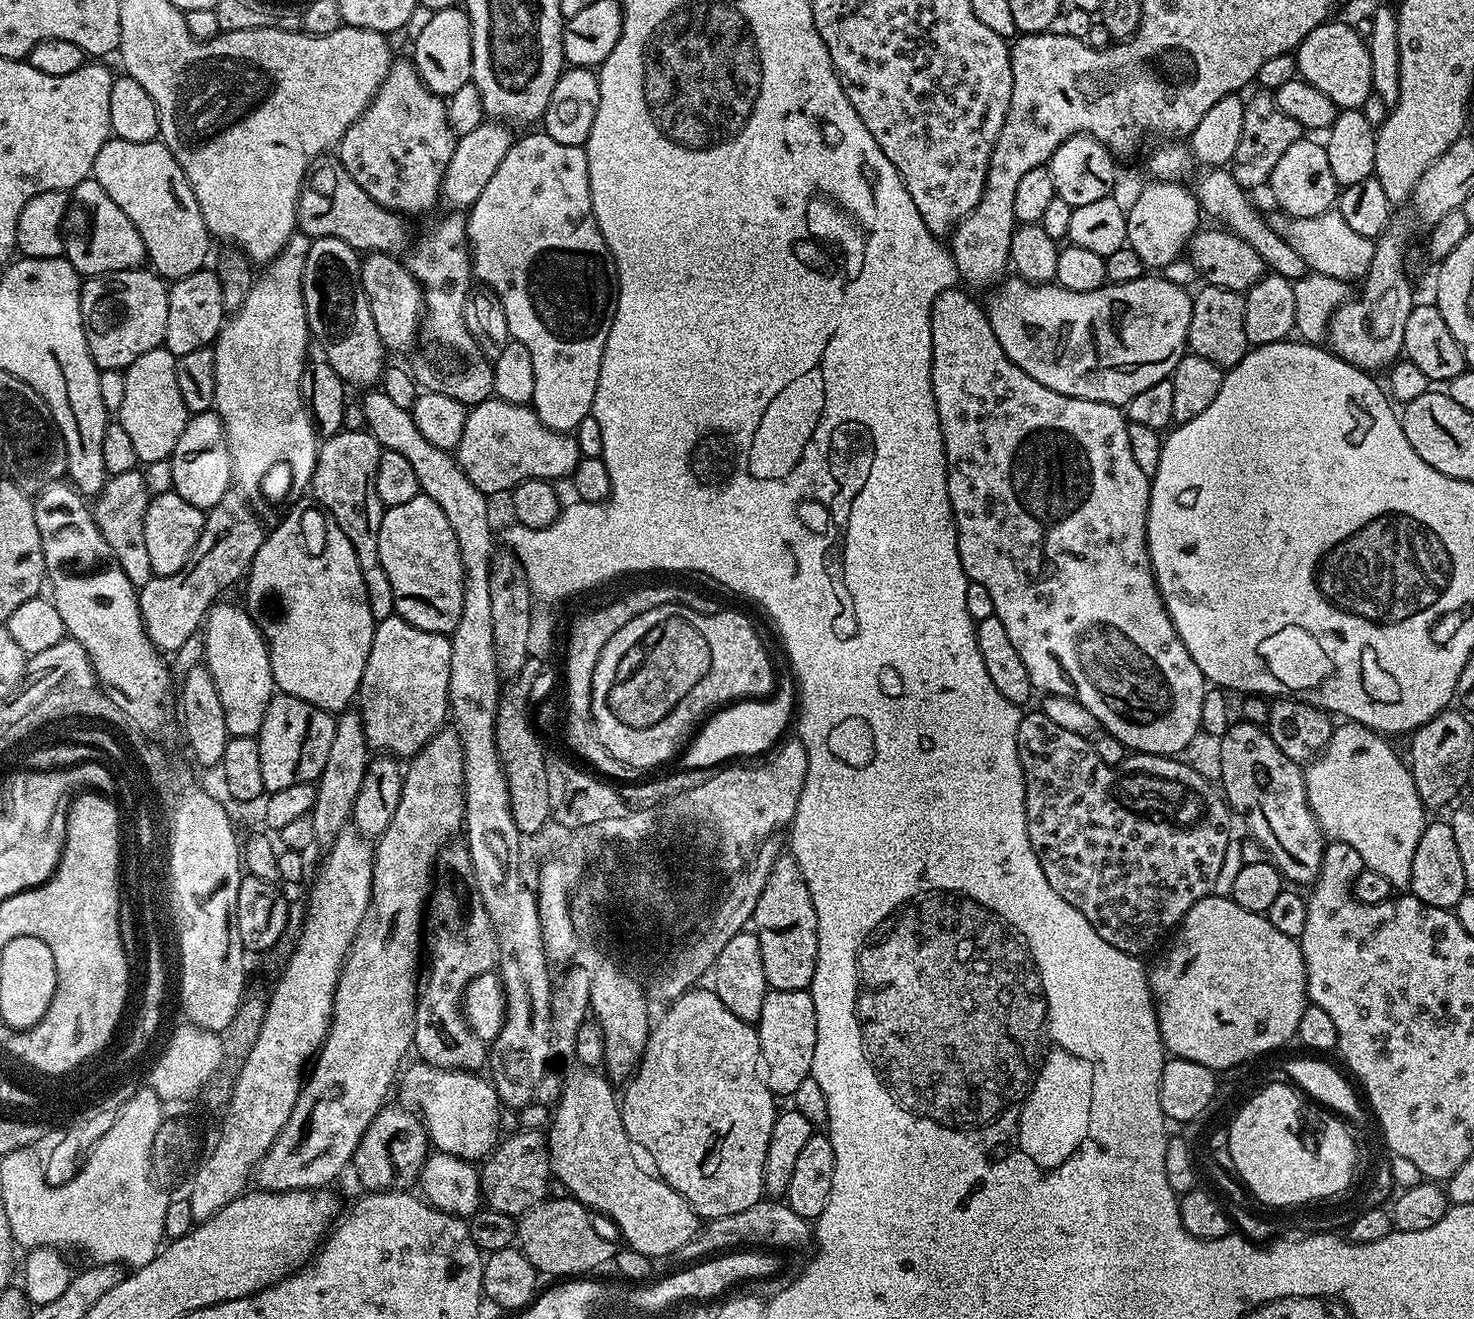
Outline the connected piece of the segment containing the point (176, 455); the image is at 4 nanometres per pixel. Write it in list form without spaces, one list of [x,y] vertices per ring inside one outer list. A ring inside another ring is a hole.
[[[215,411],[189,415],[186,430],[182,430],[182,438],[178,438],[178,446],[174,446],[170,459],[174,470],[172,491],[186,498],[190,506],[210,509],[233,487],[230,446],[224,433],[224,424]]]

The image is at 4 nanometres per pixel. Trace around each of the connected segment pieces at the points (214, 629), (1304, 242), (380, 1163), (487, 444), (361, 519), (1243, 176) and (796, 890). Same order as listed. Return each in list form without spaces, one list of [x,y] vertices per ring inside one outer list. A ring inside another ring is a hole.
[[[217,602],[208,610],[202,625],[204,638],[203,667],[218,686],[218,699],[222,702],[222,714],[226,714],[226,730],[229,737],[256,736],[266,714],[266,706],[272,701],[274,685],[268,642],[263,631],[247,616],[249,613],[236,604]]]
[[[1333,208],[1312,218],[1298,219],[1286,216],[1281,212],[1274,213],[1269,219],[1269,225],[1290,242],[1294,250],[1301,254],[1305,267],[1311,271],[1330,278],[1338,278],[1349,284],[1361,281],[1368,274],[1373,262],[1375,241],[1371,237],[1357,234],[1340,213]]]
[[[381,1107],[369,1122],[350,1161],[351,1167],[356,1167],[357,1178],[368,1190],[396,1190],[408,1186],[419,1177],[420,1168],[430,1155],[430,1141],[423,1123],[407,1107],[388,1107]]]
[[[499,398],[483,400],[469,411],[462,442],[454,450],[460,468],[485,496],[507,493],[524,480],[557,482],[571,477],[581,460],[575,435],[555,432],[538,418],[527,404],[511,404]]]
[[[367,430],[335,432],[319,445],[310,485],[311,495],[316,495],[315,503],[331,514],[342,534],[350,538],[350,546],[354,546],[358,570],[362,570],[362,582],[366,582],[370,614],[377,622],[390,618],[396,610],[390,578],[386,578],[386,570],[382,570],[382,558],[378,558],[378,530],[382,526],[385,510],[378,498],[376,485],[381,451],[380,443]]]
[[[1260,94],[1250,99],[1244,105],[1244,117],[1242,118],[1241,140],[1230,163],[1230,171],[1234,182],[1246,190],[1252,188],[1264,188],[1268,183],[1274,165],[1278,158],[1286,154],[1286,149],[1294,146],[1302,138],[1302,129],[1290,114],[1286,114],[1276,105],[1275,99],[1268,94]]]
[[[780,854],[769,874],[754,917],[754,931],[760,939],[762,966],[766,970],[769,989],[798,992],[811,985],[819,956],[818,918],[810,890],[791,854]]]

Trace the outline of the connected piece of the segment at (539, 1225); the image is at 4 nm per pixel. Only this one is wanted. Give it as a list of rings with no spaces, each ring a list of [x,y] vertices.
[[[545,1199],[543,1204],[535,1204],[518,1220],[520,1241],[518,1247],[536,1268],[537,1273],[544,1272],[548,1278],[580,1278],[592,1274],[595,1268],[603,1264],[611,1265],[614,1260],[614,1247],[596,1229],[593,1213],[579,1200]]]

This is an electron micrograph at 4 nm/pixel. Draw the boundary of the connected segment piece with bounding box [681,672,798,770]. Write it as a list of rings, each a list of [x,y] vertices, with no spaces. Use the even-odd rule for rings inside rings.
[[[786,672],[781,678],[779,675],[771,698],[737,701],[719,709],[697,729],[692,740],[683,749],[681,754],[685,756],[686,764],[690,764],[693,769],[710,770],[733,761],[730,760],[732,758],[754,758],[771,751],[779,743],[780,734],[791,716],[793,719],[797,700],[798,682],[793,673]]]

